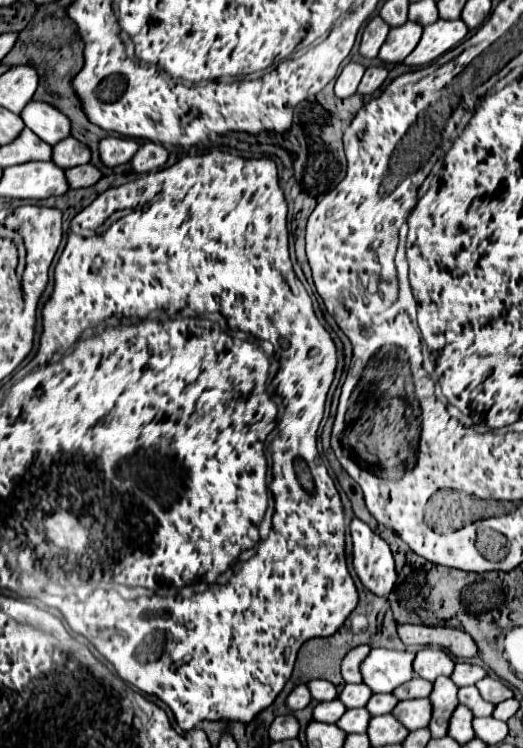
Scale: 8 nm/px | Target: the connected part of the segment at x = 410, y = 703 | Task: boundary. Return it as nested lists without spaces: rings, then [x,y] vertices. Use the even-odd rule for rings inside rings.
[[[428,698],[400,700],[392,714],[408,730],[426,728],[426,722],[430,720],[430,700]]]

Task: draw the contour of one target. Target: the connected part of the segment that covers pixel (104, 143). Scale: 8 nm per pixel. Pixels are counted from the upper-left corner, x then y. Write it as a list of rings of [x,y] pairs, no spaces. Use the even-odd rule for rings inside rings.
[[[108,136],[108,138],[100,140],[100,146],[98,146],[100,160],[108,168],[114,168],[118,164],[126,164],[134,156],[136,150],[138,150],[138,144],[134,140],[118,138],[118,136]]]

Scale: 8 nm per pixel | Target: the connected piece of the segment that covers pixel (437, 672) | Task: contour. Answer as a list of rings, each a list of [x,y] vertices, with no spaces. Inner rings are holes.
[[[424,648],[414,658],[414,676],[434,682],[438,676],[450,676],[454,660],[442,648]]]

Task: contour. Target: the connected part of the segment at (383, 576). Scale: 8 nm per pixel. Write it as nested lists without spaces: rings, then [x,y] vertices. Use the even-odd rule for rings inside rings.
[[[358,518],[350,522],[352,534],[352,566],[360,582],[376,596],[388,596],[396,584],[394,558],[384,538]]]

